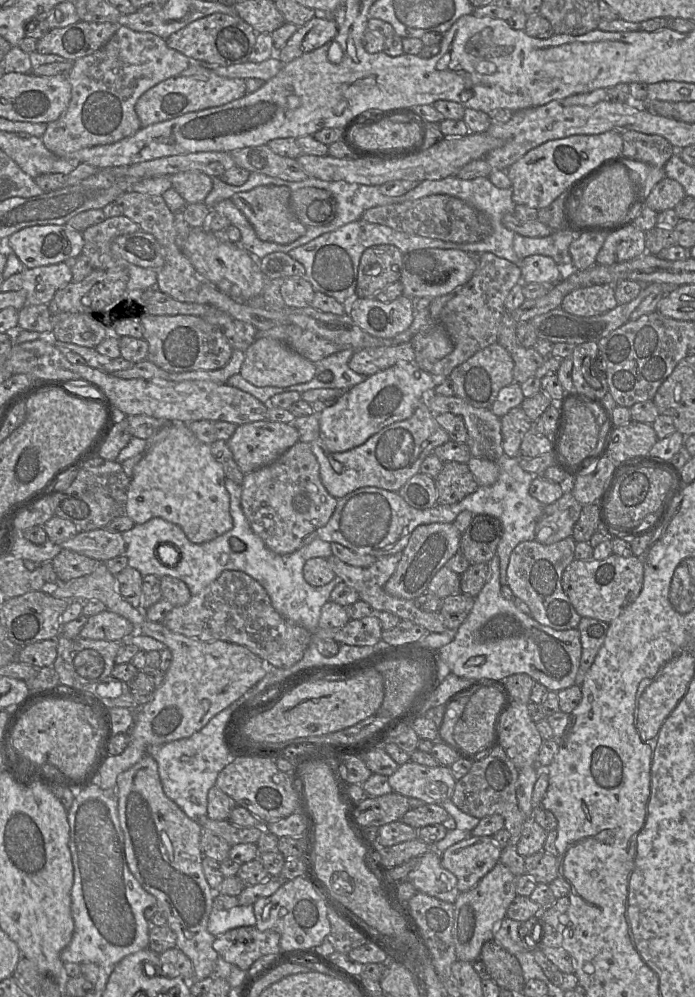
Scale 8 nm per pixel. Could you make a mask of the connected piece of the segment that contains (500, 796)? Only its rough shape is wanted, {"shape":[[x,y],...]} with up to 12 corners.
{"shape":[[500,745],[456,781],[451,801],[478,819],[504,818],[500,862],[526,873],[518,842],[519,769]]}

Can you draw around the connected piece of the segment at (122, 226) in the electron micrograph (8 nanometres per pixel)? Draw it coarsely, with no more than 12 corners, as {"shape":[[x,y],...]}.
{"shape":[[124,215],[82,232],[82,255],[94,269],[127,267],[112,253],[118,236],[141,231]]}

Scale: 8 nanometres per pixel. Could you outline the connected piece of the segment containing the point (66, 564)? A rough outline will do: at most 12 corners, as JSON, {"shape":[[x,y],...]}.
{"shape":[[62,549],[51,562],[60,582],[89,575],[98,564]]}

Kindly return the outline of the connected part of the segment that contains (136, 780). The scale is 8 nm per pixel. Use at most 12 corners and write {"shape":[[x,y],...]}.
{"shape":[[150,754],[118,775],[128,868],[194,981],[219,959],[202,827]]}

